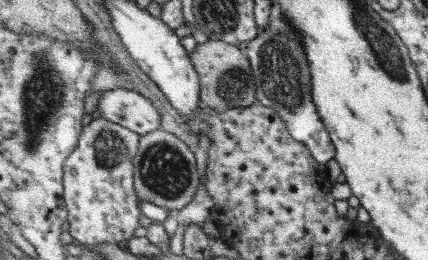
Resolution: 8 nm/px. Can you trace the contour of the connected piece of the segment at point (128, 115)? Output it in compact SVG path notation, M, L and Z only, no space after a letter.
M117 87L104 91L98 100L101 116L119 123L140 135L161 129L161 111L155 103L130 88Z

